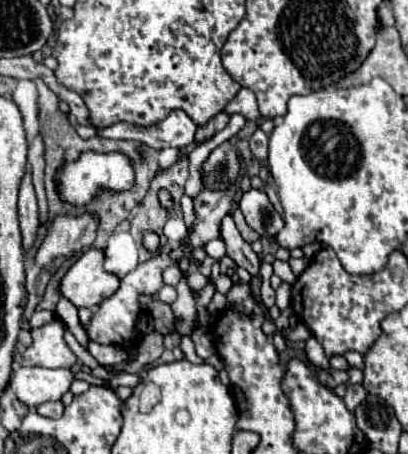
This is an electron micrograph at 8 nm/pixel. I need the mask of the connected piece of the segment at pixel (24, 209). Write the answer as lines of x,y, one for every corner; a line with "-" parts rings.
26,172
20,184
18,216
20,216
22,244
24,244
24,250
28,250
36,236
36,228
38,228
38,200
36,200
34,184
32,184
32,172

